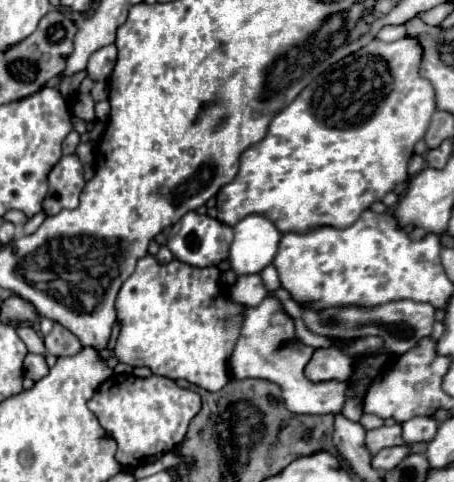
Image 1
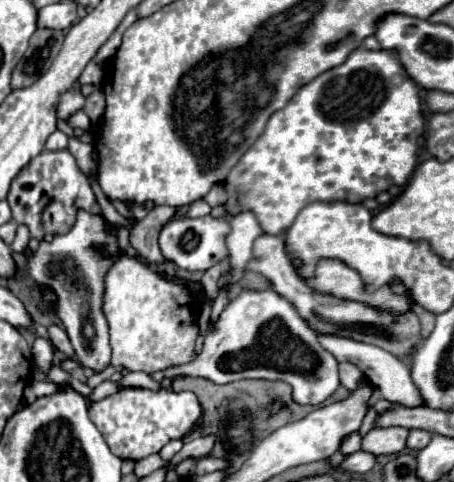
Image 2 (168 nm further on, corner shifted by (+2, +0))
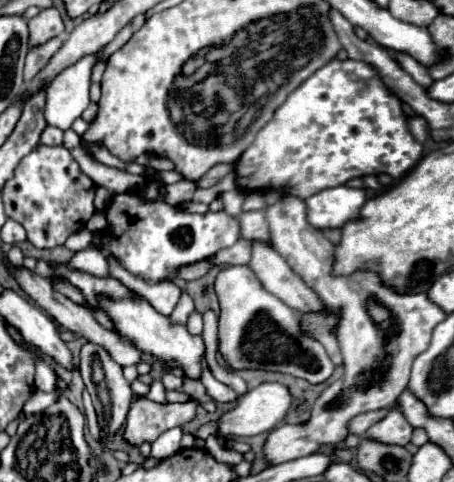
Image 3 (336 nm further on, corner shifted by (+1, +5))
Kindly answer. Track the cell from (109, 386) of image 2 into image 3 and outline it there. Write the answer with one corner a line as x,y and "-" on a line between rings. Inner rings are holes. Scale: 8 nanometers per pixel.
248,265
224,267
214,283
220,301
220,323
218,343
220,353
232,369
264,369
290,373
310,383
326,381
334,363
328,359
324,347
314,339
308,339
298,327
298,313
264,291
254,271

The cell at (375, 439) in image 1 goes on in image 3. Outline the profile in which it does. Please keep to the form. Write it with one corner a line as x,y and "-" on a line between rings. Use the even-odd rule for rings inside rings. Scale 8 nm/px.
390,407
386,417
380,419
378,423
374,423
366,431
366,435
370,439
376,439
386,445
408,445
410,437
412,437
412,425
406,421
406,417
402,415
400,409

